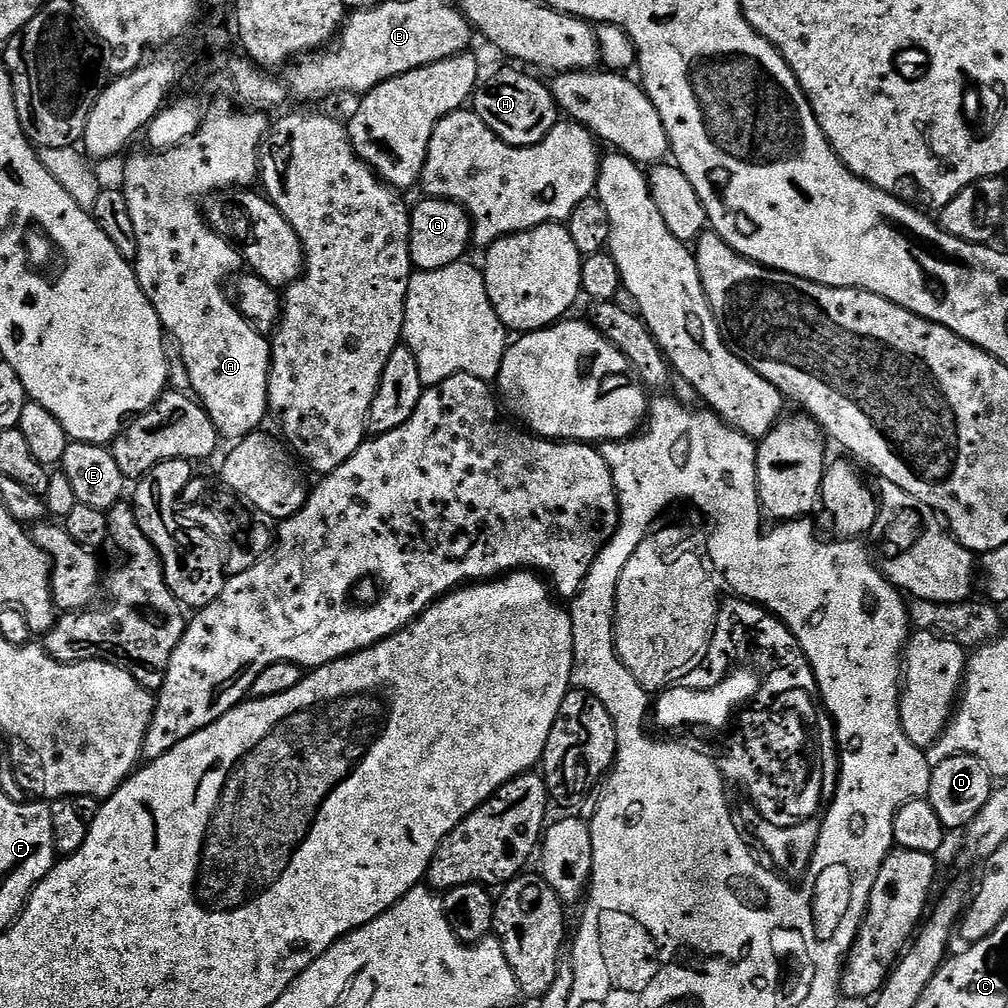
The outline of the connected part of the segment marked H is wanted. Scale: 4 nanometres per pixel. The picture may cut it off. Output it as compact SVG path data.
M512 68L496 72L487 80L488 77L474 93L474 111L502 142L515 148L529 148L542 142L561 119L562 113L547 83Z

